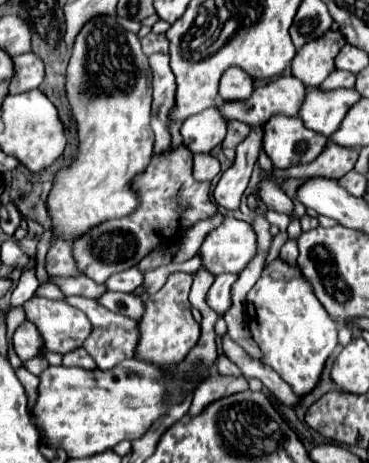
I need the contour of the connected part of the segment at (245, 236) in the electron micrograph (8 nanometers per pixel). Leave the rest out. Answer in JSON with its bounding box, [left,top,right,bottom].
[199,217,257,273]

